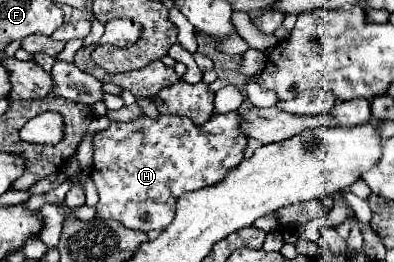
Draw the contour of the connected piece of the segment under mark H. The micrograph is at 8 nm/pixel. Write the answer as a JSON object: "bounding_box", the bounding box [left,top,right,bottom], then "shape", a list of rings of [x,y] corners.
{"bounding_box":[92,110,248,232],"shape":[[[236,110],[228,114],[212,114],[212,118],[202,126],[196,126],[190,118],[182,116],[160,116],[158,120],[144,116],[132,122],[112,122],[108,130],[94,136],[92,180],[100,194],[100,202],[96,206],[98,218],[112,218],[122,222],[126,228],[142,232],[164,230],[174,220],[176,200],[184,192],[214,186],[222,182],[230,170],[238,168],[244,148],[248,146],[248,138],[242,132],[240,122],[242,116]]]}

